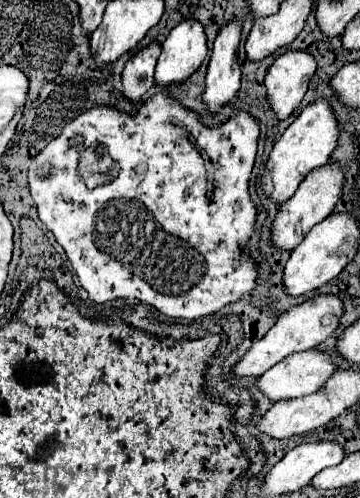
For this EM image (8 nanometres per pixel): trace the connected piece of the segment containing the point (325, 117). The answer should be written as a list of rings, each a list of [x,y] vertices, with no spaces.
[[[317,100],[303,108],[303,112],[289,124],[289,128],[283,132],[283,136],[275,142],[269,160],[265,166],[266,170],[261,179],[261,187],[265,194],[275,202],[283,204],[287,202],[299,184],[305,180],[305,176],[321,168],[327,160],[333,148],[337,146],[337,118],[329,106],[327,100]]]

